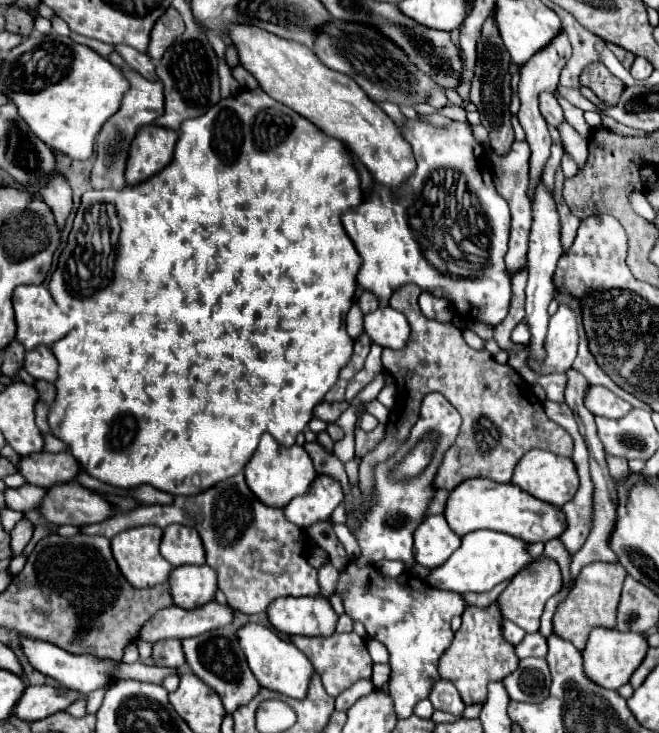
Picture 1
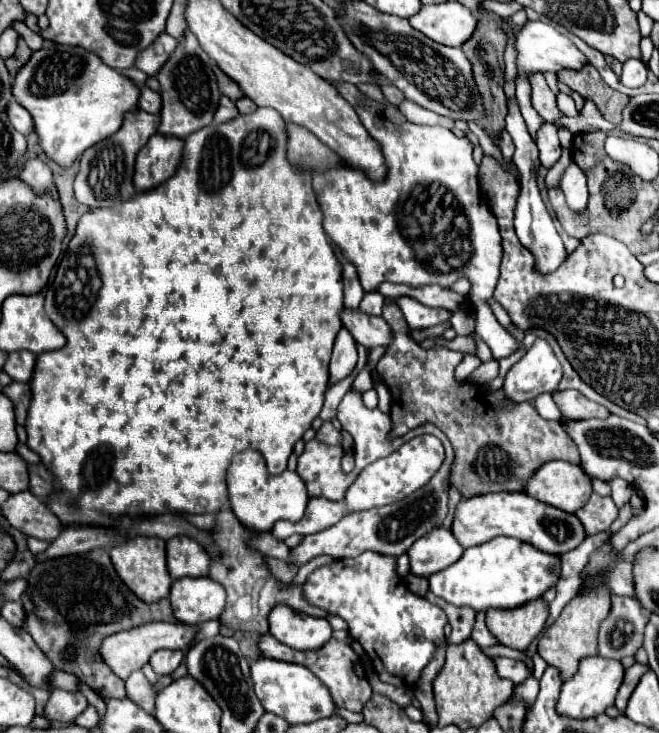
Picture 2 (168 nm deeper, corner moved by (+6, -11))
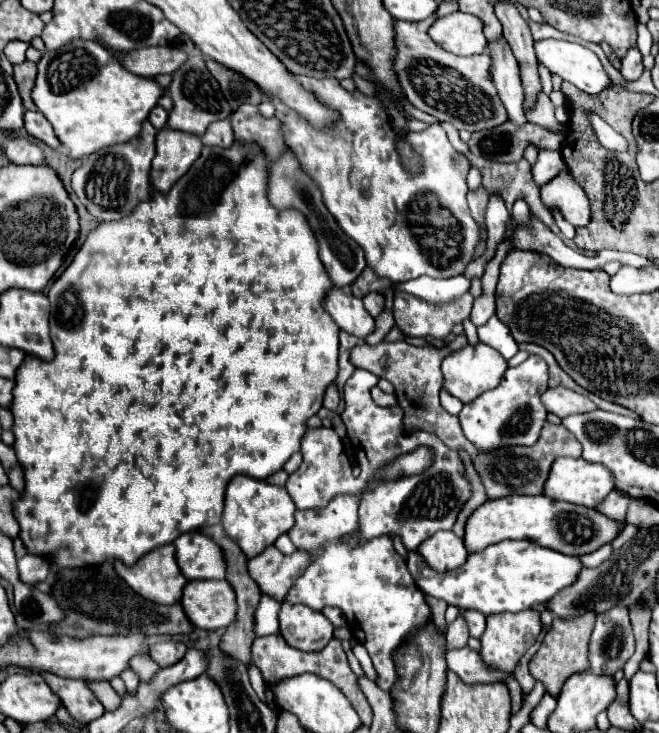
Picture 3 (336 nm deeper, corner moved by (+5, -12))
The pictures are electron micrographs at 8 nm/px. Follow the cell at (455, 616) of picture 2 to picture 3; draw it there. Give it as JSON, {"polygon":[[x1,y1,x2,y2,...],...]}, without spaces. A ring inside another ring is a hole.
{"polygon":[[459,616,455,622,447,626,447,650,463,648,467,646,467,640,469,640,469,630,467,630,465,620]]}

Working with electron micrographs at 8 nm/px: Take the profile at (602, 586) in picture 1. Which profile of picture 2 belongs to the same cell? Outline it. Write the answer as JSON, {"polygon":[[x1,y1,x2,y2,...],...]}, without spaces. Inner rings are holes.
{"polygon":[[596,587,596,591,578,591,576,597,562,609,560,617,556,619,554,625,550,625,540,641,538,641,538,653,544,657,548,665,554,665,560,669,562,679,570,679,578,671,578,663,582,657,596,655,598,653,598,631,600,623,608,617,608,611,612,607,610,601,610,589]]}

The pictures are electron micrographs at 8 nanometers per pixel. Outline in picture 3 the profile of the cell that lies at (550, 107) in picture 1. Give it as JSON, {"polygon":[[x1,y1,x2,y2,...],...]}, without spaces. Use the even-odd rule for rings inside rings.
{"polygon":[[541,150,539,158,535,162,535,166,531,168,533,174,533,182,537,186,547,184,549,180,553,180,561,170,565,170,565,162,561,158,561,152,553,152,553,150]]}

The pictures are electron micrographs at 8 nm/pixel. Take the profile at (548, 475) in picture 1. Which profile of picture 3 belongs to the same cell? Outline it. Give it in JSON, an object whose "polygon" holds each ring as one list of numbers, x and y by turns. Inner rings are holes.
{"polygon":[[557,458,543,494,595,508,611,490,615,490,613,474,603,464,589,464,583,458]]}

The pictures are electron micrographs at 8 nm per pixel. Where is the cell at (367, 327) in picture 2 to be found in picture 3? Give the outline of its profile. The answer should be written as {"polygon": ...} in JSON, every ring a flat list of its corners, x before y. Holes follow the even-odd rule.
{"polygon":[[333,286,327,292,323,300,323,308,341,330,357,338,365,338,375,328,375,320,369,316,363,302,355,298,349,290,343,290,339,286]]}

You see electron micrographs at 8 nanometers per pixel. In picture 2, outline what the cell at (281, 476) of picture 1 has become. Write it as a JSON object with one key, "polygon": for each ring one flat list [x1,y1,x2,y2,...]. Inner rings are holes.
{"polygon":[[248,449,234,455,232,465,228,469,228,493,236,517,254,531,270,531,280,519,298,521,304,515,306,503,310,499,304,491,304,481,296,471,286,469,280,475,268,473,264,457,256,449]]}

